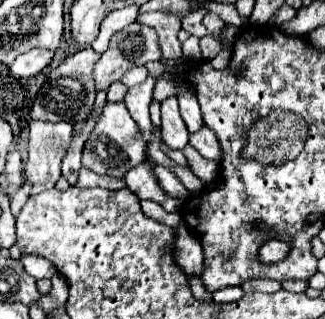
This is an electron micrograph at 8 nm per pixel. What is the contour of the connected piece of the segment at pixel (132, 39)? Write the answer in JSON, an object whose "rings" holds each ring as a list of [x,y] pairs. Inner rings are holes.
{"rings":[[[138,22],[126,26],[112,36],[110,48],[94,66],[96,90],[106,90],[112,82],[122,78],[122,72],[132,66],[144,66],[150,60],[162,60],[156,30]]]}

